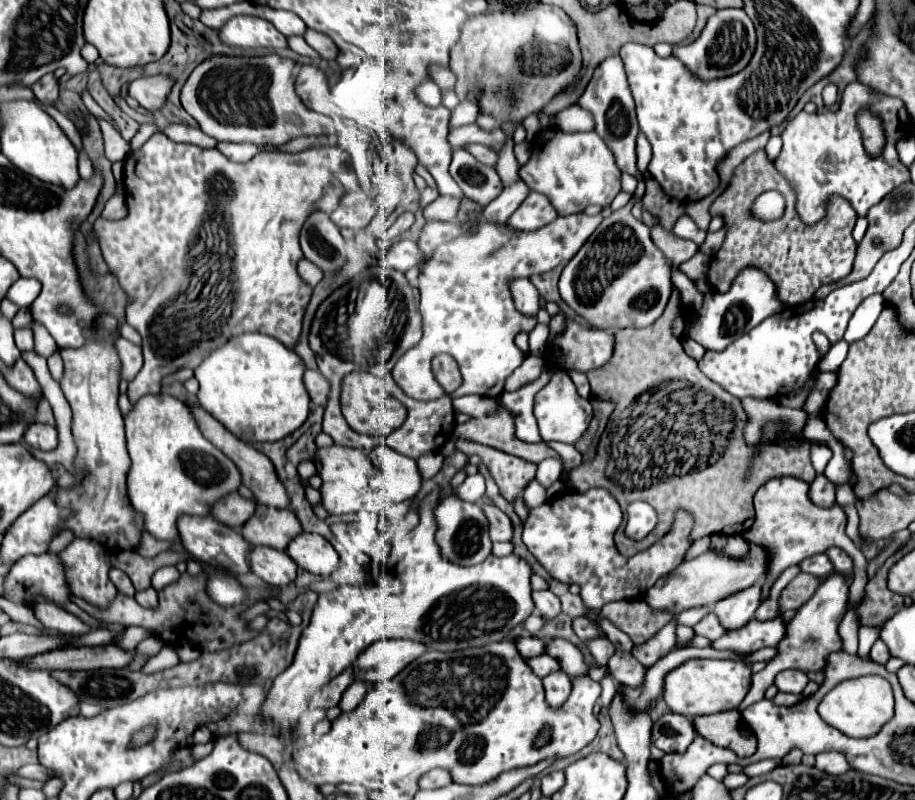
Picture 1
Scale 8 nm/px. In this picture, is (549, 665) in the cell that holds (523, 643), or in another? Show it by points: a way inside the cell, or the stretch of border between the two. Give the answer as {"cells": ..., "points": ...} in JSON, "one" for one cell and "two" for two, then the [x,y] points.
{"cells":"two","points":[[526,659],[540,657],[542,654],[547,654]]}

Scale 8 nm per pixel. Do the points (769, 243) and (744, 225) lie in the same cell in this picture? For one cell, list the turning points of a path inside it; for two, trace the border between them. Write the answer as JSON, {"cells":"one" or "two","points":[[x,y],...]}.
{"cells":"one","points":[[752,231]]}

